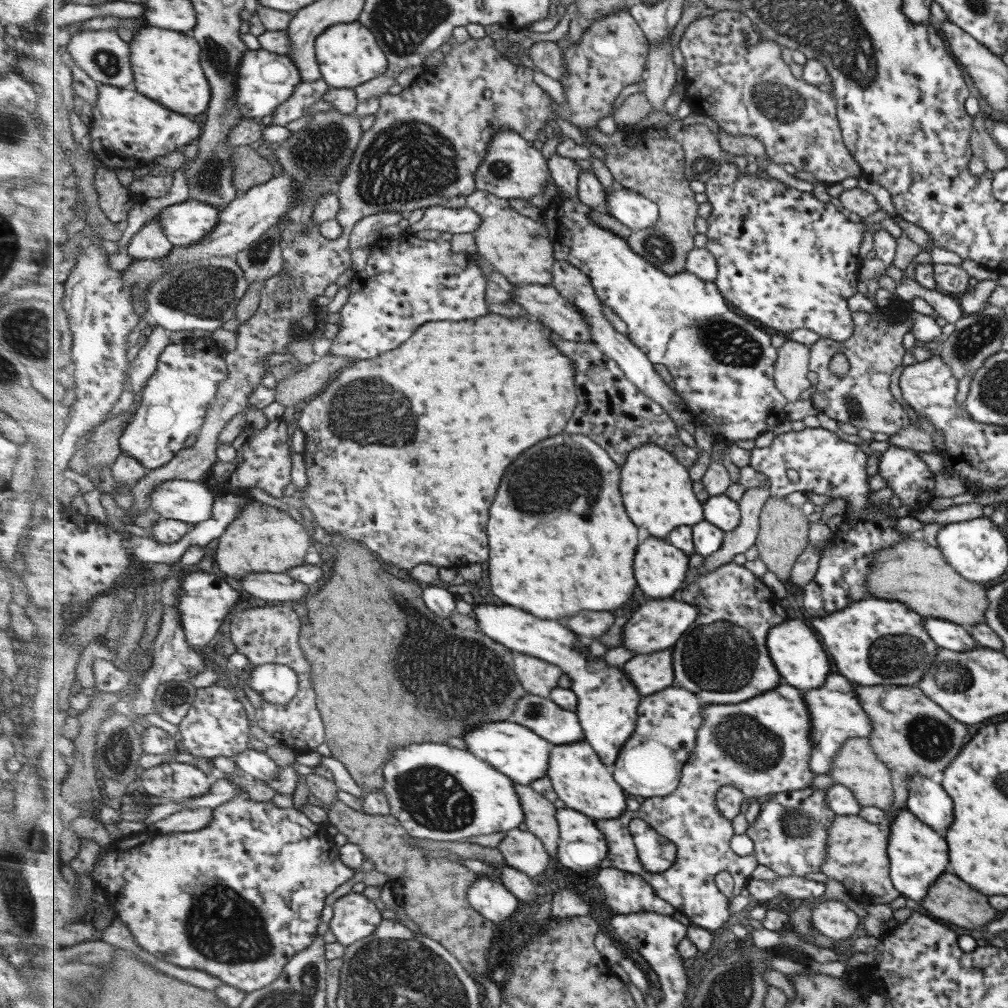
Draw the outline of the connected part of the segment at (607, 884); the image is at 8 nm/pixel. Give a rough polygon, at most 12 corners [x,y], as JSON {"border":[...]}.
{"border":[[601,868],[600,886],[617,915],[651,911],[671,916],[642,876]]}

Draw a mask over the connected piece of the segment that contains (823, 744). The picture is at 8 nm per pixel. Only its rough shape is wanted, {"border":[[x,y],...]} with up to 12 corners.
{"border":[[831,674],[807,696],[811,772],[830,770],[845,738],[866,738],[871,720],[853,686]]}

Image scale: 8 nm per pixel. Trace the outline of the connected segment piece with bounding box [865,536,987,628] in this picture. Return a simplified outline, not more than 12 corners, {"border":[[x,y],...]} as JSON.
{"border":[[905,537],[875,553],[867,596],[964,628],[985,623],[984,584]]}

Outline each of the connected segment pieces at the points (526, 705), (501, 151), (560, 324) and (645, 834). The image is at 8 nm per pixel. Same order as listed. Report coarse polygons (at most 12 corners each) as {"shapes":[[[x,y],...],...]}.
{"shapes":[[[550,697],[517,701],[510,721],[555,745],[585,739],[578,715]],[[515,130],[497,132],[478,190],[529,198],[553,182],[548,160]],[[514,285],[527,314],[565,340],[595,343],[586,316],[554,285]],[[633,819],[642,868],[666,872],[675,864],[677,845],[646,820]]]}

